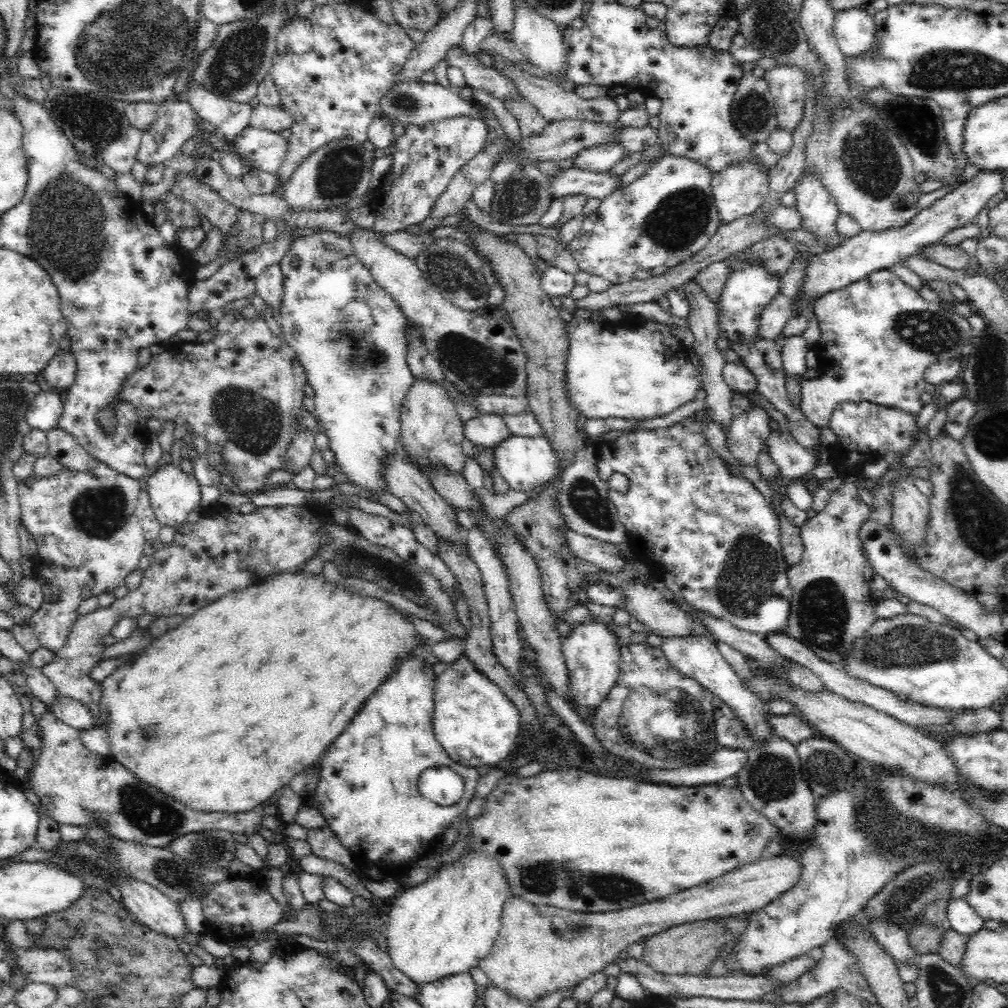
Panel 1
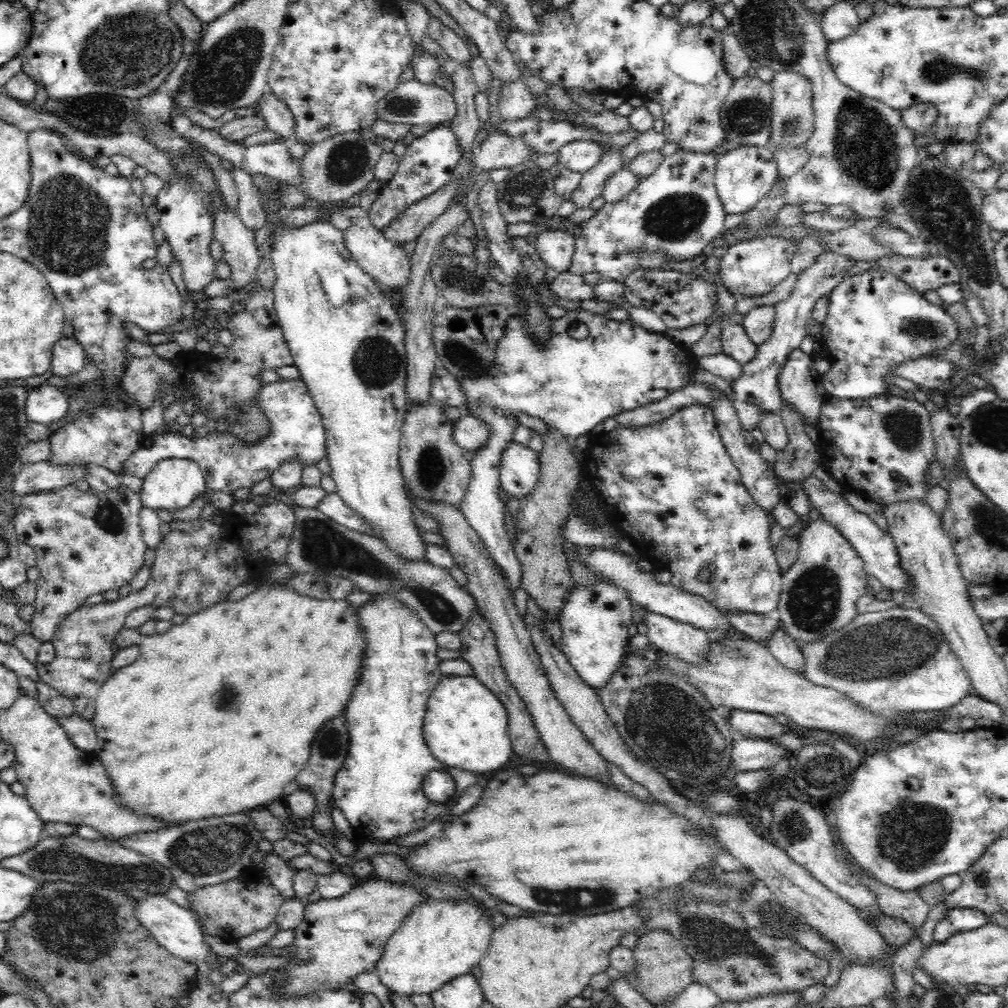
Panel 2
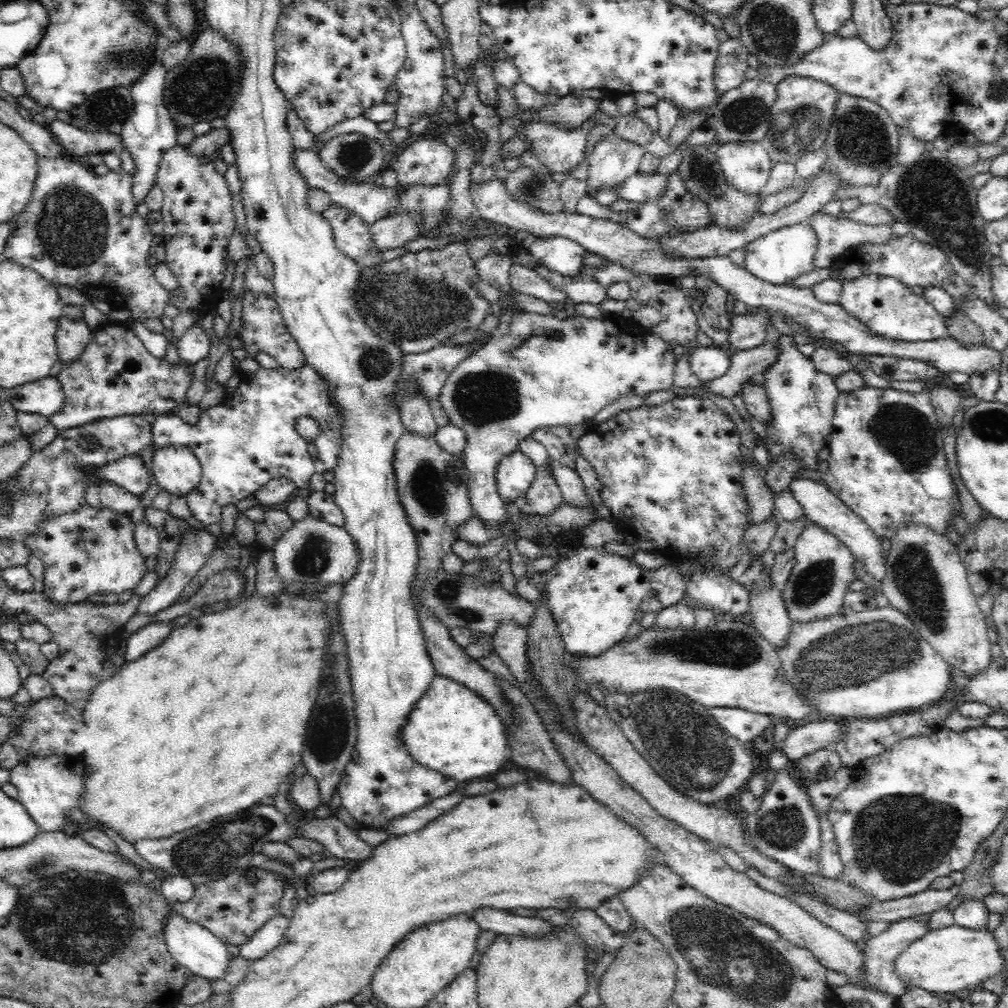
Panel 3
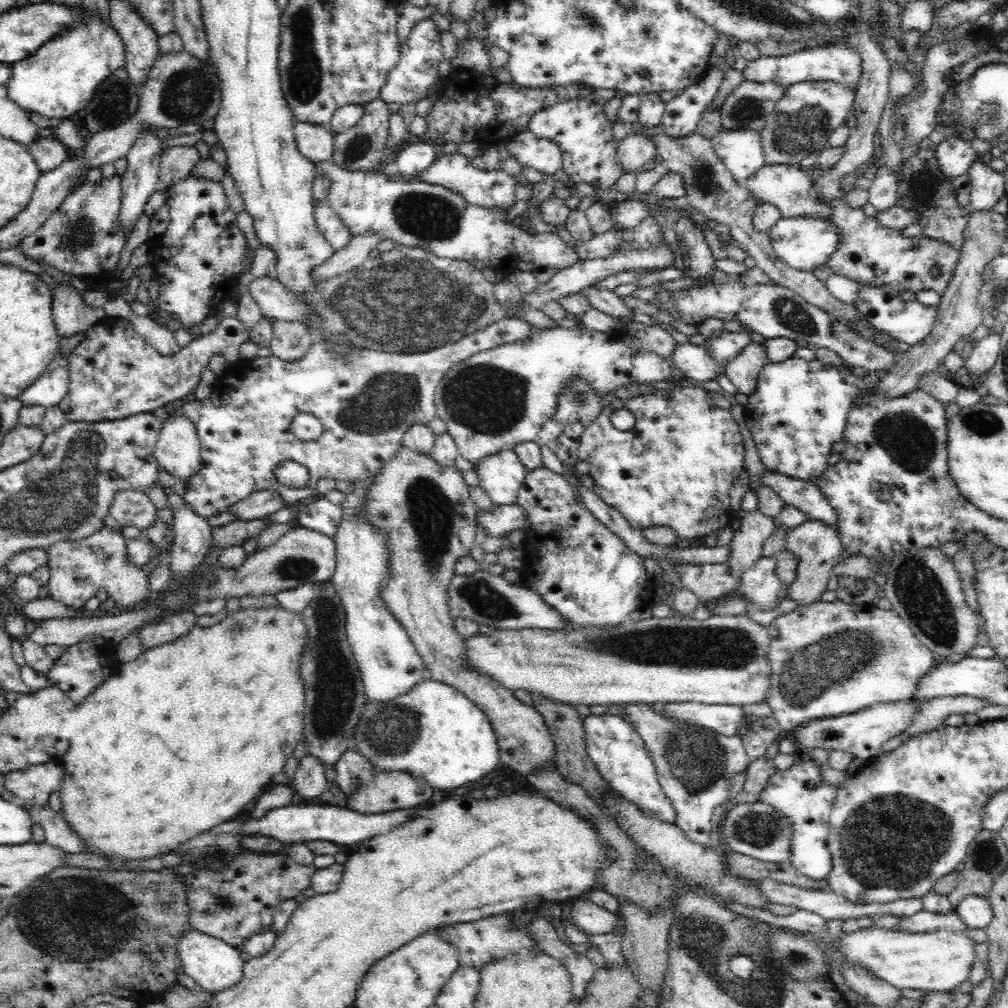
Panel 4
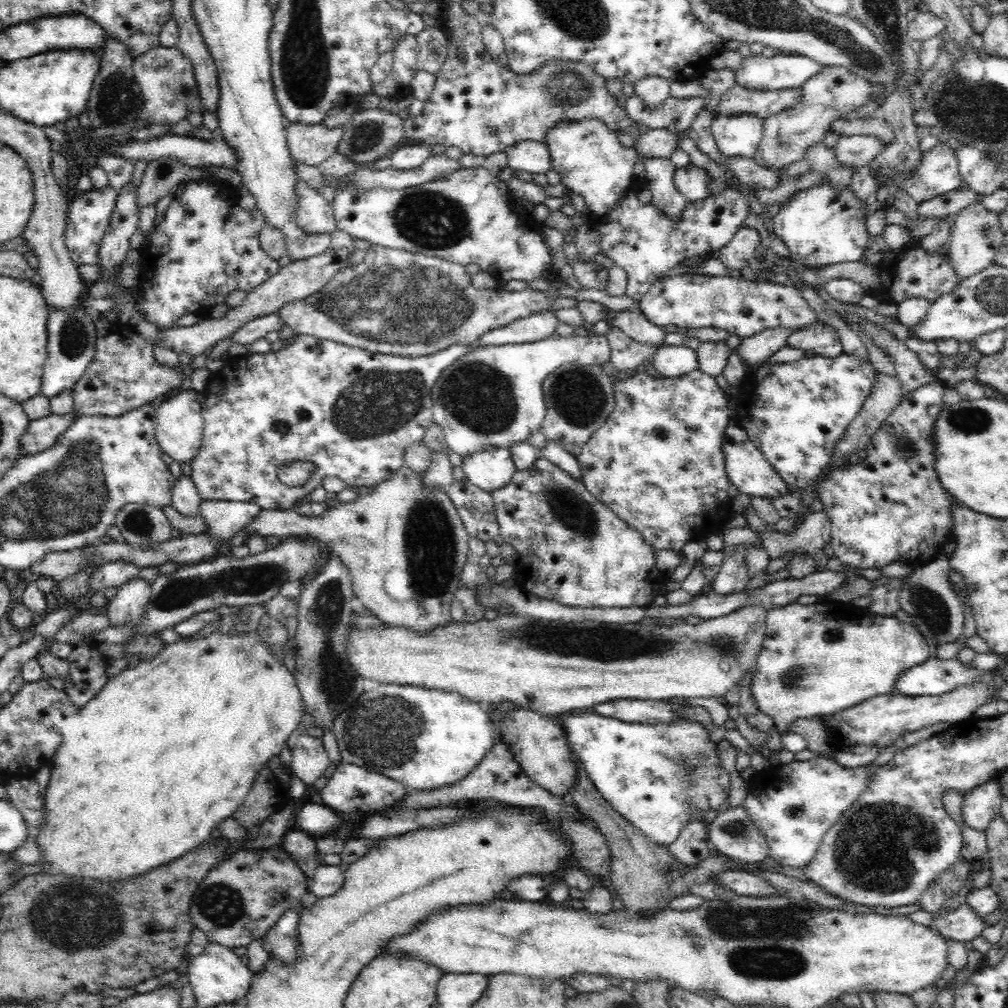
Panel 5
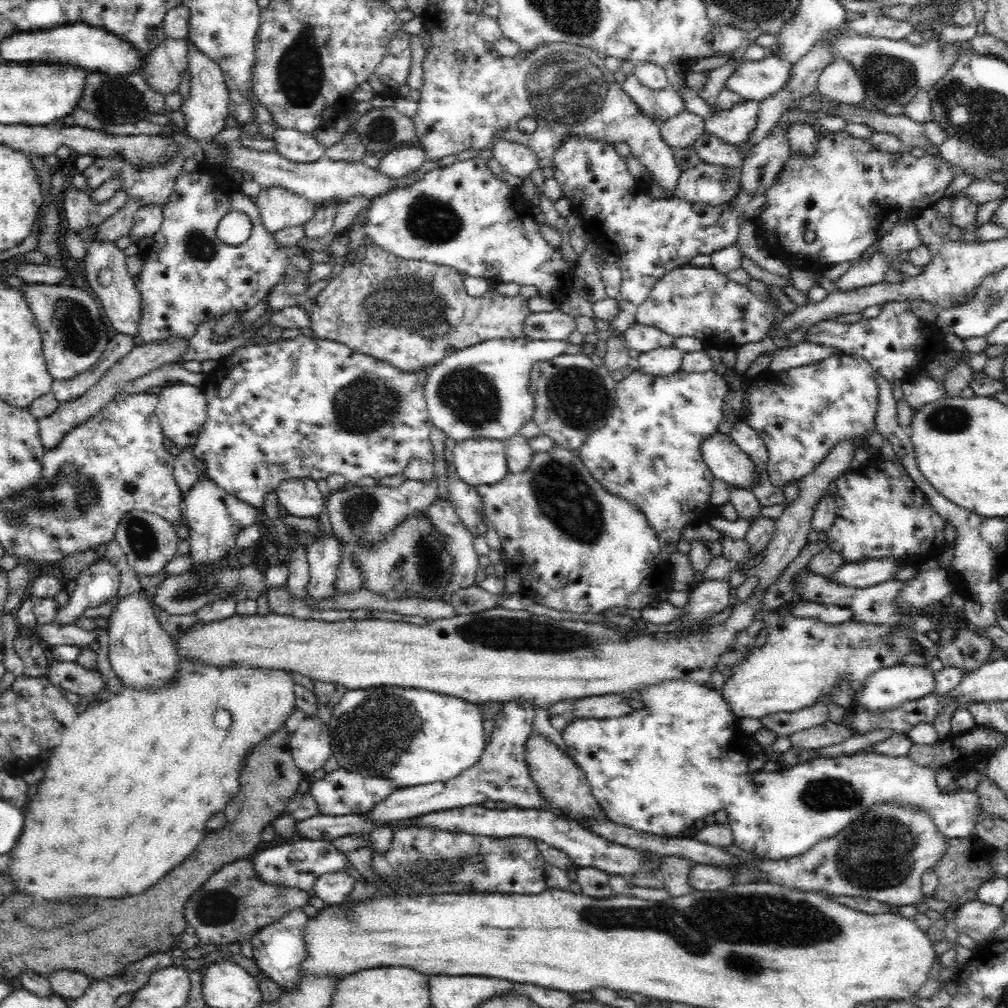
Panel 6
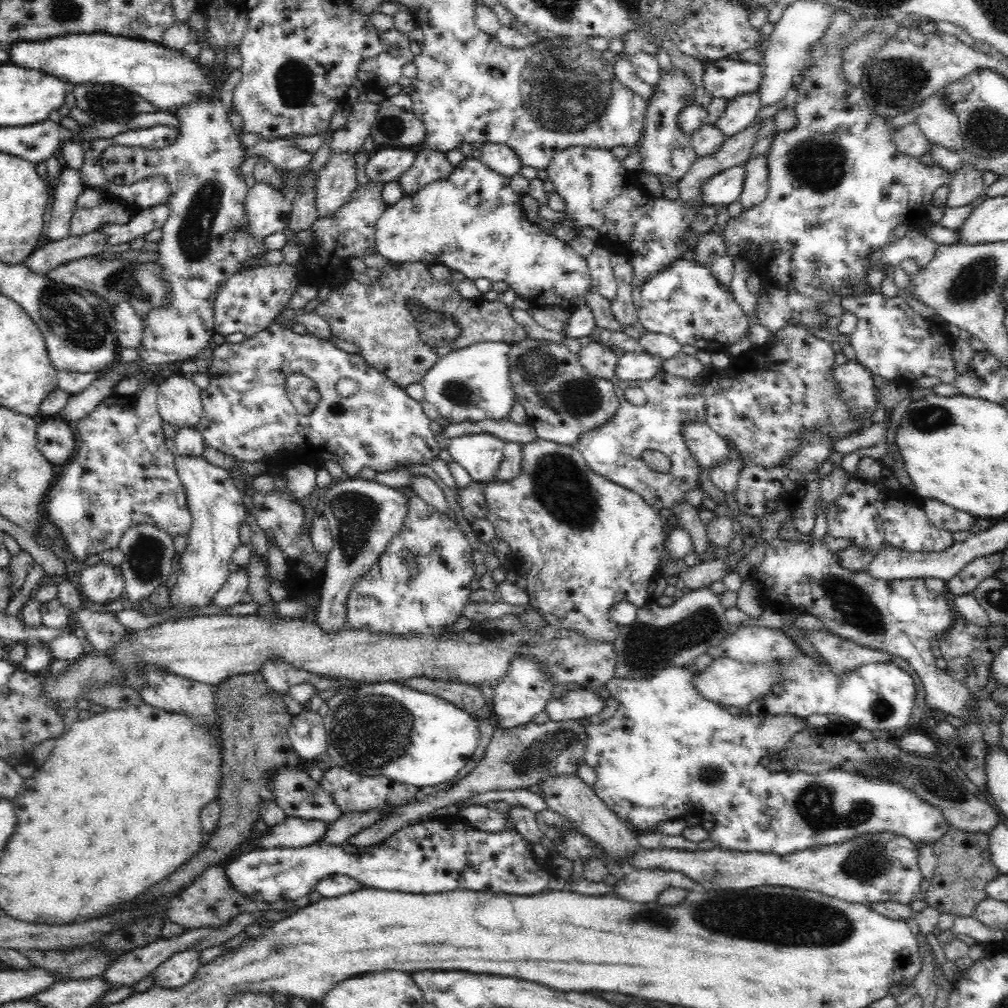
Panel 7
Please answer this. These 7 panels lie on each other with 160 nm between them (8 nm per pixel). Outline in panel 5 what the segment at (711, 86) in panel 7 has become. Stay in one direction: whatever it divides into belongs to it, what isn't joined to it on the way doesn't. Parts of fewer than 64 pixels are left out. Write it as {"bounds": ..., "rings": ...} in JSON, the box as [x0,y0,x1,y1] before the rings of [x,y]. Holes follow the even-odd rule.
{"bounds":[735,52,824,92],"rings":[[[777,52],[771,57],[750,55],[735,70],[735,84],[746,90],[778,92],[798,89],[824,66],[797,54]]]}

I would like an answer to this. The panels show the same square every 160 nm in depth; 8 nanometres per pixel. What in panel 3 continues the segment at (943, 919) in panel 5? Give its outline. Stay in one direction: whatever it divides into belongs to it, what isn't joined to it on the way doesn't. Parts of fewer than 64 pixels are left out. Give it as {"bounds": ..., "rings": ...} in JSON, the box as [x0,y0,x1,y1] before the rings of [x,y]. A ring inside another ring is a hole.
{"bounds":[863,918,932,997],"rings":[[[915,918],[900,920],[890,923],[890,926],[878,936],[874,936],[865,942],[863,948],[866,956],[864,962],[864,983],[870,991],[886,993],[890,996],[901,997],[906,992],[907,986],[895,974],[895,960],[914,940],[922,938],[932,930],[932,927],[925,921],[916,921]]]}

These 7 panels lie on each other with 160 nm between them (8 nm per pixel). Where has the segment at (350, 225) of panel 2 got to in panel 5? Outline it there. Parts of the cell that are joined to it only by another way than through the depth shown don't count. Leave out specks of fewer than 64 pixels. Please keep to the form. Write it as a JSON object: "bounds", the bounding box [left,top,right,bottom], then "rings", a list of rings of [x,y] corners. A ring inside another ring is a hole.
{"bounds":[296,182,337,233],"rings":[[[302,182],[302,206],[296,208],[296,217],[297,227],[310,233],[332,232],[337,227],[333,208],[306,182]]]}

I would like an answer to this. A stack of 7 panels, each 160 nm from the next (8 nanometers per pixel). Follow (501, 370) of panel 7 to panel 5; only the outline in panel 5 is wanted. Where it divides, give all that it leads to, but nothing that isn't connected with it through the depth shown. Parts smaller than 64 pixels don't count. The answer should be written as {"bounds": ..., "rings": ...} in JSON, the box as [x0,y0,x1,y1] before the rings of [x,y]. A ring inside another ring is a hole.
{"bounds":[431,335,609,458],"rings":[[[550,335],[536,342],[478,346],[446,366],[431,390],[433,424],[445,435],[449,450],[462,458],[492,447],[509,449],[540,430],[546,414],[542,380],[558,366],[577,362],[601,366],[609,361],[604,335],[563,337]]]}

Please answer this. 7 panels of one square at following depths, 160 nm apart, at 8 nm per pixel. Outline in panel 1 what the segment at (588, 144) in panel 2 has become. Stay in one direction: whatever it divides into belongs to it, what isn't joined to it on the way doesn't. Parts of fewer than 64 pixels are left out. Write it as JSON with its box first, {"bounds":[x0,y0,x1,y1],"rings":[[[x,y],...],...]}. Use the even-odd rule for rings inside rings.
{"bounds":[572,143,627,173],"rings":[[[616,143],[596,144],[596,146],[580,150],[572,158],[572,167],[595,173],[609,172],[616,162],[626,157],[627,153],[624,147]]]}

